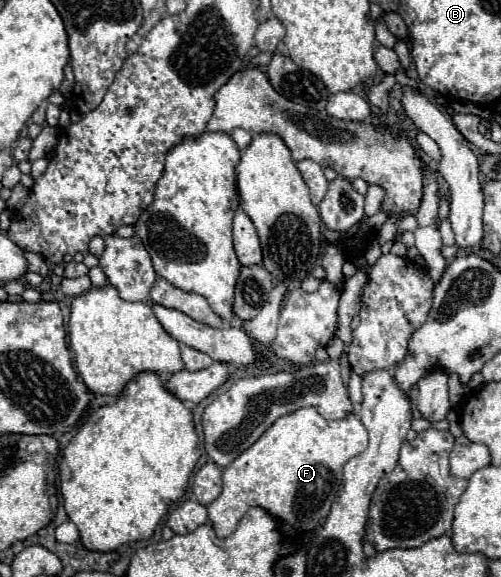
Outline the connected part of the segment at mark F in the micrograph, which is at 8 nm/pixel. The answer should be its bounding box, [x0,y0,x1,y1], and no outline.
[207,407,367,539]

